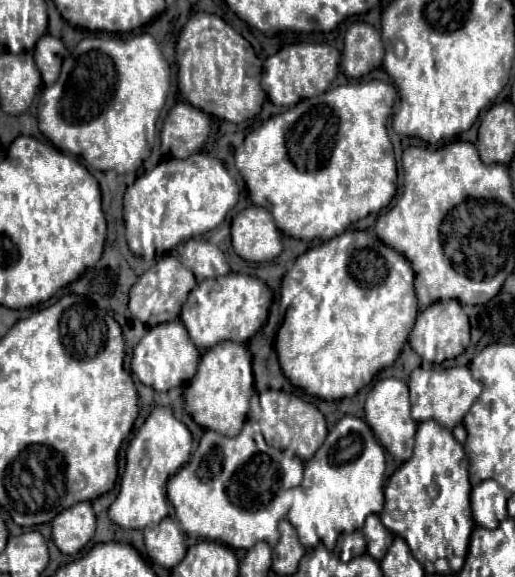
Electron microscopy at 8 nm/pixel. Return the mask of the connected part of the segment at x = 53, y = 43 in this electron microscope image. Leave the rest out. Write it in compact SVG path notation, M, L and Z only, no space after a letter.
M45 34L35 46L35 64L41 72L45 86L51 86L57 80L63 56L65 56L63 42L51 34Z

